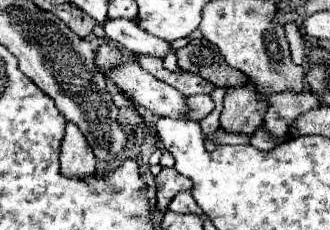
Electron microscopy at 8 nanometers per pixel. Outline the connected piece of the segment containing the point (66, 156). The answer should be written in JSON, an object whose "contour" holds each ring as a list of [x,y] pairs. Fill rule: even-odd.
{"contour":[[[66,122],[66,132],[60,144],[60,172],[66,176],[90,176],[96,172],[96,158],[86,136],[72,122]]]}

